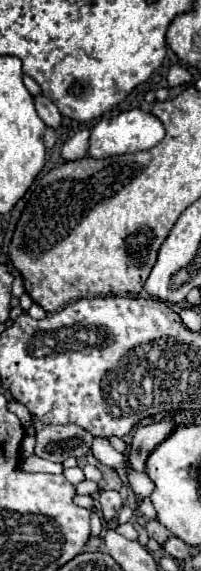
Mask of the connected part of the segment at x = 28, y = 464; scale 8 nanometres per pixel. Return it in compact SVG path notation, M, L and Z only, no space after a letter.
M36 454L24 458L22 464L20 464L20 468L26 470L26 472L50 472L50 474L60 474L60 472L64 470L62 464L56 464L56 462L50 462L50 460L38 458Z

